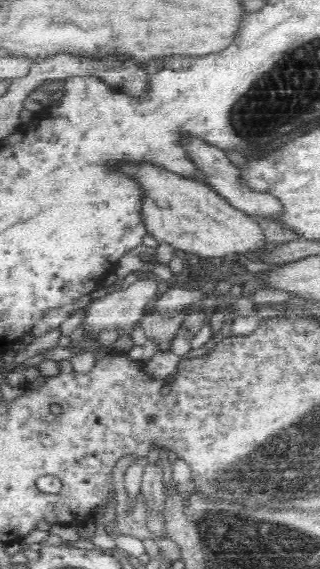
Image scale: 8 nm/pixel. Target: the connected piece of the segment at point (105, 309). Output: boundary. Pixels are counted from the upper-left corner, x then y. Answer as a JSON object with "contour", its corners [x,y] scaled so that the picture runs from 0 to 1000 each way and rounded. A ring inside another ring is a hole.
{"contour":[[[459,483],[450,490],[431,489],[397,506],[353,511],[325,522],[288,527],[259,559],[263,582],[300,594],[316,582],[363,576],[388,582],[413,578],[431,571],[438,559],[459,548],[472,531],[503,515],[509,504],[513,501],[488,487]]]}

